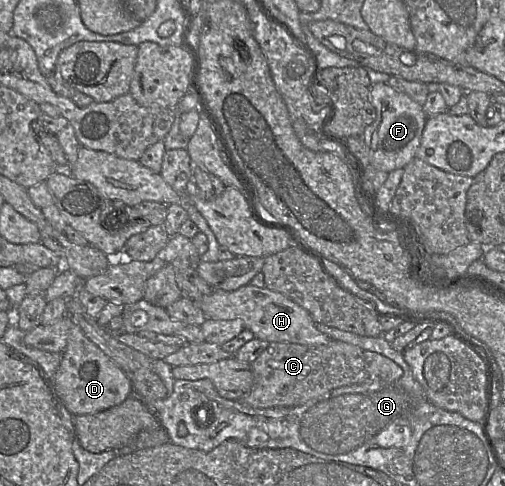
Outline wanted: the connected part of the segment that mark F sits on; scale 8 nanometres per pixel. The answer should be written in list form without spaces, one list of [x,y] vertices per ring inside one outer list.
[[[387,82],[373,84],[370,97],[376,109],[376,118],[362,134],[362,139],[368,148],[368,163],[377,170],[387,173],[404,168],[416,157],[428,115],[424,112],[423,105],[395,90]]]

